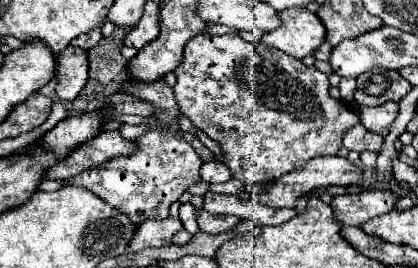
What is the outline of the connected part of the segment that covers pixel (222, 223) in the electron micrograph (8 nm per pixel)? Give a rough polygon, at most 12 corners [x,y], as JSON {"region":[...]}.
{"region":[[196,209],[196,221],[202,231],[224,233],[236,223],[230,215],[212,215]]}

